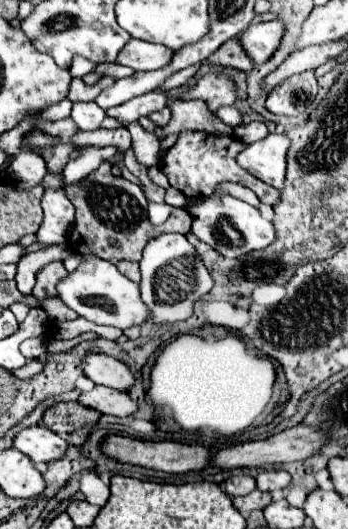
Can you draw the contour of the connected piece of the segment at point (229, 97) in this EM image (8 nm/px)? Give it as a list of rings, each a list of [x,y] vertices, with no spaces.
[[[217,72],[205,74],[203,78],[199,78],[199,82],[181,96],[181,100],[195,100],[201,98],[207,102],[207,106],[211,108],[211,112],[217,112],[219,106],[225,104],[233,104],[235,102],[235,88],[233,82]]]

